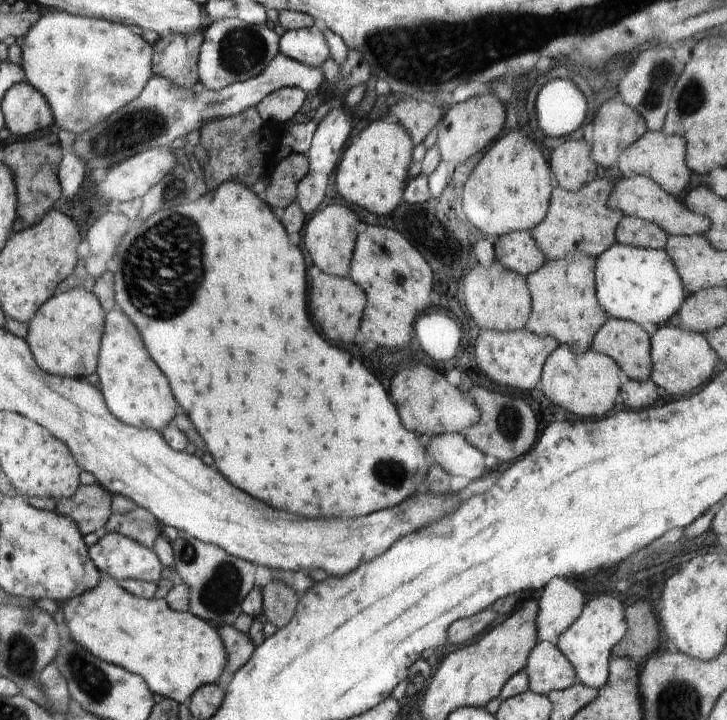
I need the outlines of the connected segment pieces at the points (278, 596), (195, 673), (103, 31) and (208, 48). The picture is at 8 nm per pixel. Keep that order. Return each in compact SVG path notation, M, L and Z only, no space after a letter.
M273 580L262 589L263 613L274 626L283 627L296 614L300 595L284 582Z
M115 579L100 580L96 588L67 599L64 607L64 624L70 638L85 646L85 649L108 664L121 666L144 678L154 694L182 703L190 698L201 686L217 684L226 668L227 654L217 626L194 616L190 611L172 610L164 599L143 599L119 587Z
M57 9L42 15L19 42L22 45L20 67L24 70L26 82L46 97L54 114L54 124L76 136L84 134L96 122L138 98L153 75L153 45L144 41L131 27L101 18L70 14Z
M224 18L212 22L203 31L204 42L198 61L199 81L212 92L220 92L235 82L244 82L260 74L268 63L280 53L280 37L273 25L252 25L237 18Z

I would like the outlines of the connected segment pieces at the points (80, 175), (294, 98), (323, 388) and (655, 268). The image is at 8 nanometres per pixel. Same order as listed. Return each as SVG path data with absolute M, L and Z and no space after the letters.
M66 150L58 167L58 180L61 186L61 198L72 200L80 192L80 182L84 180L87 172L84 158L74 154L72 150Z
M284 87L268 94L256 105L260 118L267 121L288 122L294 118L307 99L300 88Z
M230 180L230 182L223 182L220 186L217 186L216 190L207 191L206 194L200 195L200 198L198 198L196 202L188 202L188 204L174 206L174 208L170 208L170 210L162 210L162 212L152 214L152 216L150 216L148 220L144 220L142 224L136 224L136 228L130 230L130 232L124 236L124 240L121 240L122 244L120 244L118 250L116 250L116 264L118 264L118 268L116 268L116 273L113 274L114 300L116 307L122 310L122 312L132 320L132 324L136 326L136 330L138 330L138 334L140 334L140 338L142 338L142 342L144 342L148 354L168 379L170 388L172 392L174 392L174 398L178 400L178 404L182 406L182 410L186 410L186 416L194 422L198 434L204 438L206 448L208 448L210 454L214 456L218 470L220 470L236 488L248 492L250 496L262 500L264 504L268 504L268 506L272 506L272 508L288 510L288 512L294 512L294 514L300 514L300 516L306 516L306 518L336 518L336 516L350 516L350 518L352 518L352 516L366 516L366 514L372 514L372 512L382 510L382 508L392 508L392 506L396 506L396 504L400 504L404 502L404 500L412 498L412 496L416 494L418 486L423 485L424 478L426 478L428 474L428 468L430 468L430 464L428 464L427 461L430 457L428 456L428 452L426 452L426 447L420 444L420 435L416 431L409 431L402 424L399 411L397 411L394 404L390 402L390 398L388 398L384 386L380 384L380 380L378 380L358 358L354 358L354 356L350 356L346 350L342 350L342 348L338 348L338 346L326 342L326 340L316 332L316 328L312 326L312 322L310 322L310 318L308 318L308 312L306 312L306 264L304 264L304 256L302 256L302 252L300 252L296 246L290 244L290 240L288 239L289 234L286 232L284 226L282 226L280 220L276 220L276 216L272 214L272 212L273 209L271 209L265 201L260 199L257 194L252 192L248 186L244 186L242 182Z
M618 242L596 259L595 289L597 301L608 318L636 322L650 329L674 316L686 300L682 279L665 250Z

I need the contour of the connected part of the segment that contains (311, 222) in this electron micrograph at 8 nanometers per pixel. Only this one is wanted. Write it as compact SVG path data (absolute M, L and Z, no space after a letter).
M330 204L309 216L302 235L313 264L330 276L350 277L350 261L361 228L356 212L342 204Z

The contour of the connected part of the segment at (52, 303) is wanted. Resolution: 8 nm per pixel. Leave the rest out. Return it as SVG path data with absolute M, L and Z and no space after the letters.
M74 288L54 294L40 306L29 323L25 339L42 370L68 378L86 378L97 372L105 312L93 292Z

